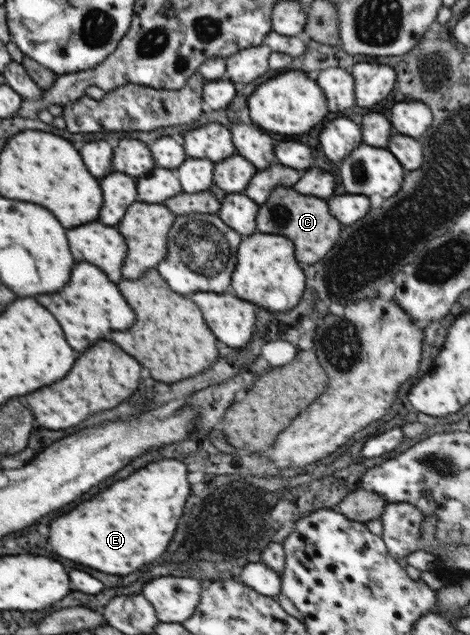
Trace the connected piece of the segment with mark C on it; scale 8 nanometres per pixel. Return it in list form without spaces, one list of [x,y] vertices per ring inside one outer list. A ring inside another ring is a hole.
[[[276,187],[268,201],[260,207],[260,213],[256,217],[256,227],[262,233],[272,235],[284,235],[294,241],[296,245],[296,259],[300,263],[316,263],[320,261],[338,241],[342,225],[338,219],[334,219],[328,211],[328,203],[316,197],[306,197],[296,193],[288,187]]]

